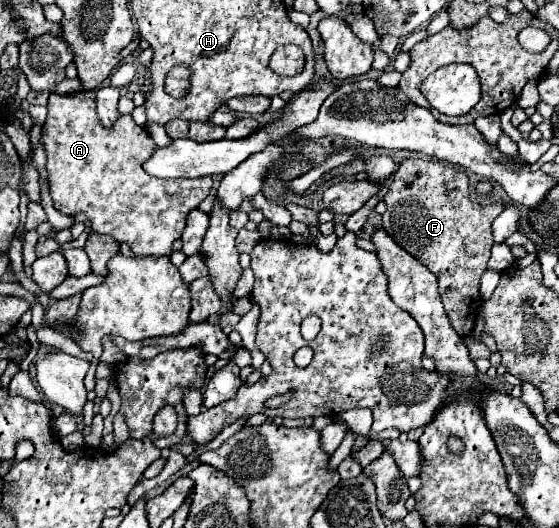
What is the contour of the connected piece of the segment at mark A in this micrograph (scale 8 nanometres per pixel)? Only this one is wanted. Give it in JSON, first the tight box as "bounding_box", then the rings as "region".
{"bounding_box":[44,90,212,256],"region":[[[96,90],[50,94],[44,130],[44,146],[48,154],[46,170],[54,208],[68,216],[84,212],[90,218],[94,232],[114,236],[114,240],[128,244],[136,256],[170,256],[174,240],[182,236],[188,212],[192,208],[198,208],[212,190],[210,176],[194,180],[160,180],[146,174],[142,168],[142,160],[150,158],[154,140],[150,138],[146,128],[134,124],[132,118],[120,118],[114,128],[104,128],[96,114]]]}

